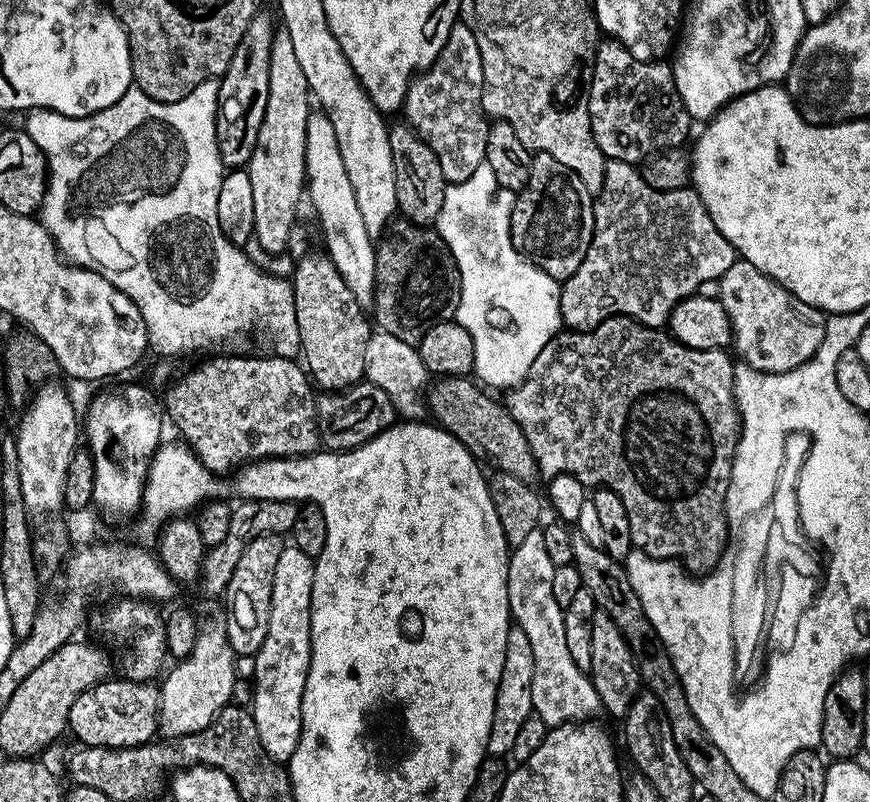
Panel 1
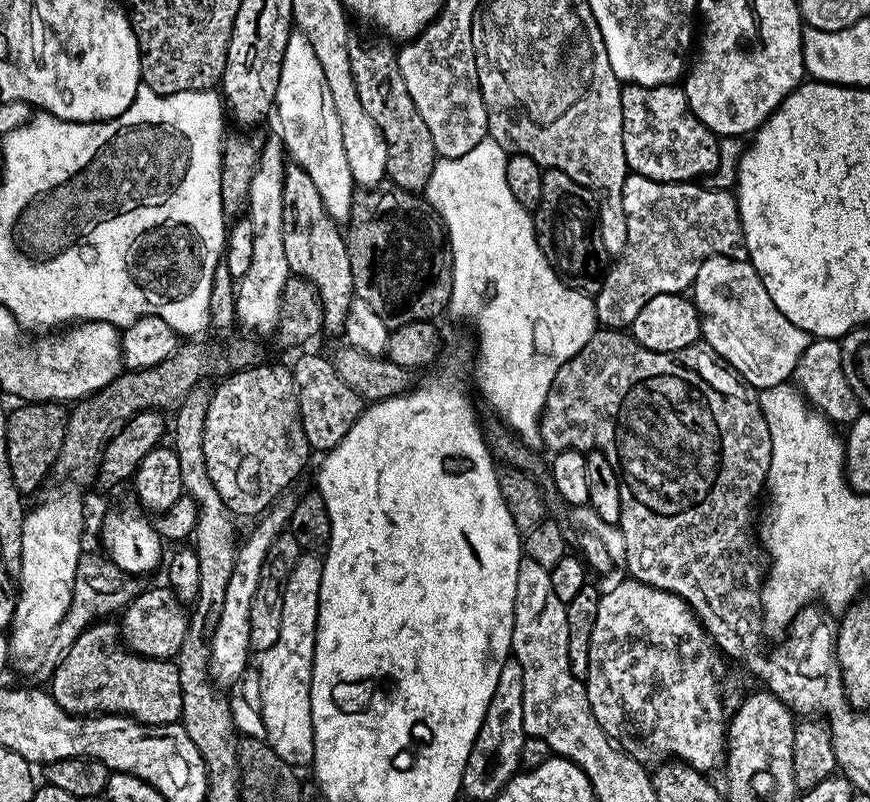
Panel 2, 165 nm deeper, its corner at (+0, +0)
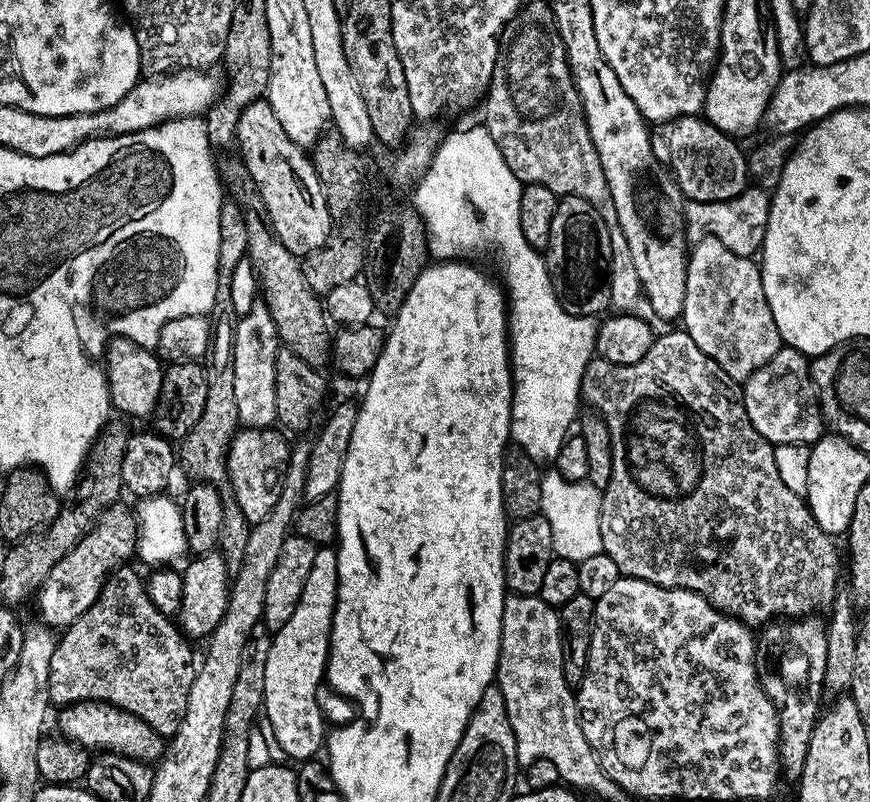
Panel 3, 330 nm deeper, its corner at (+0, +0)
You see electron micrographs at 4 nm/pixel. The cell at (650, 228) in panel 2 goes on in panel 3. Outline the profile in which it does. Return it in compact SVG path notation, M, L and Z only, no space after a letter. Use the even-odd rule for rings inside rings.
M750 186L742 194L736 195L732 199L710 203L687 201L684 210L687 239L695 242L703 237L712 236L739 257L751 259L759 253L765 238L770 200L771 197L765 189Z

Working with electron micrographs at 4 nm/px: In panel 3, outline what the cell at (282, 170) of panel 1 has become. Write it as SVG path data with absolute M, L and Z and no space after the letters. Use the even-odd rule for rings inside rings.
M257 302L236 322L234 338L234 399L238 402L241 425L250 428L270 428L276 418L276 356L282 351L276 335L274 318L262 302Z

